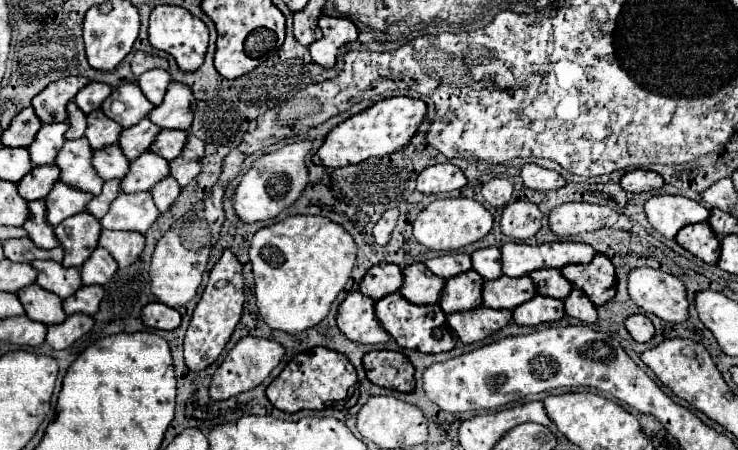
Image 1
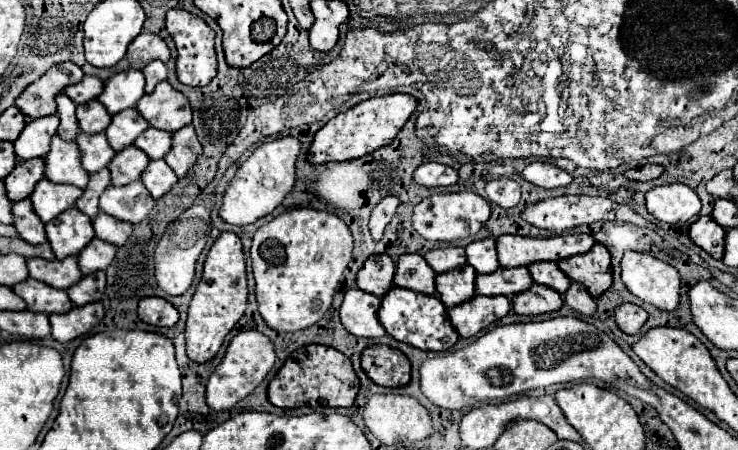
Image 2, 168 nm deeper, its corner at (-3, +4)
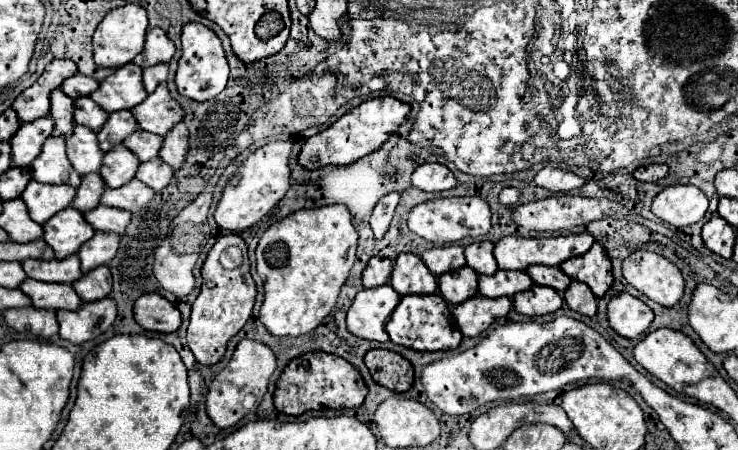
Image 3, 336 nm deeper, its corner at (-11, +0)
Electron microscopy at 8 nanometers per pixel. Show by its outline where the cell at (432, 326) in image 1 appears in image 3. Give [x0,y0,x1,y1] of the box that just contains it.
[387,293,463,351]

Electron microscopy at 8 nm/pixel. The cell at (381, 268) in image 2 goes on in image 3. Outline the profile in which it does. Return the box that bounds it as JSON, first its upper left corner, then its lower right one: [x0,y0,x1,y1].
[363,257,393,289]

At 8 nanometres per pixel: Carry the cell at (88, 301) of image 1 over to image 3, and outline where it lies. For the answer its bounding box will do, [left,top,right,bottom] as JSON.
[73,267,111,303]

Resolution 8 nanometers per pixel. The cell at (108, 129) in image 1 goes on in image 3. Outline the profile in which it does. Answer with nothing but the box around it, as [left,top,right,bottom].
[75,97,109,131]

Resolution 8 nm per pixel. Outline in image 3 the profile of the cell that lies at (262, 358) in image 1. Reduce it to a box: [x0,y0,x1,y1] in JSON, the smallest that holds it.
[207,339,275,429]

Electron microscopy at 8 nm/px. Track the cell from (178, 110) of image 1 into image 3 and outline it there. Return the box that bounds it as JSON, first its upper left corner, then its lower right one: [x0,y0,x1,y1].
[131,83,183,135]

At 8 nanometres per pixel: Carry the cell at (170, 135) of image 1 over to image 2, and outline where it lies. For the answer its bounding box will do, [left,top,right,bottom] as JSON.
[133,127,171,159]

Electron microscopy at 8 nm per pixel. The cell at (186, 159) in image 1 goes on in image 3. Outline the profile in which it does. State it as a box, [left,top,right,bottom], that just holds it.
[159,123,189,169]

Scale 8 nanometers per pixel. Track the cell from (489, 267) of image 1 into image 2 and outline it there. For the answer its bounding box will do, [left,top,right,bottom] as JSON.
[465,239,499,273]

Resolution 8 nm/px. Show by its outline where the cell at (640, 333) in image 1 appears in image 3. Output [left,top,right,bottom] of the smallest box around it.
[607,293,653,337]

